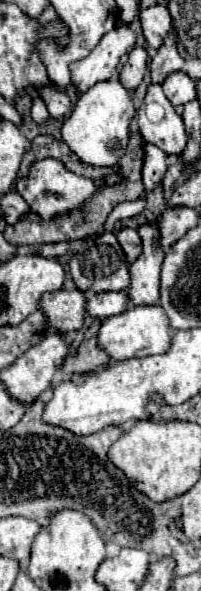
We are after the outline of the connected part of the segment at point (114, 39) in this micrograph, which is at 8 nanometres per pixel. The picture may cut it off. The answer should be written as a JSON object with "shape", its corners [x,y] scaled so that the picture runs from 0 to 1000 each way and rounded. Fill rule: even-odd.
{"shape":[[[587,41],[537,51],[488,78],[398,105],[348,112],[358,135],[398,156],[428,156],[448,146],[507,135],[547,135],[577,122],[577,108],[607,91],[647,88],[687,71],[687,54],[647,41]]]}

